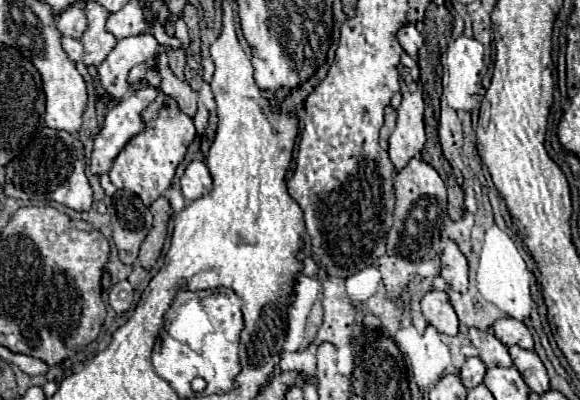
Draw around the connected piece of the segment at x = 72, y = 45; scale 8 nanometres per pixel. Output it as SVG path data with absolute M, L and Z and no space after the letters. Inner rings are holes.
M62 38L62 48L64 48L64 52L68 54L70 60L80 62L80 58L82 58L82 44L80 44L80 40L76 40L76 38Z

